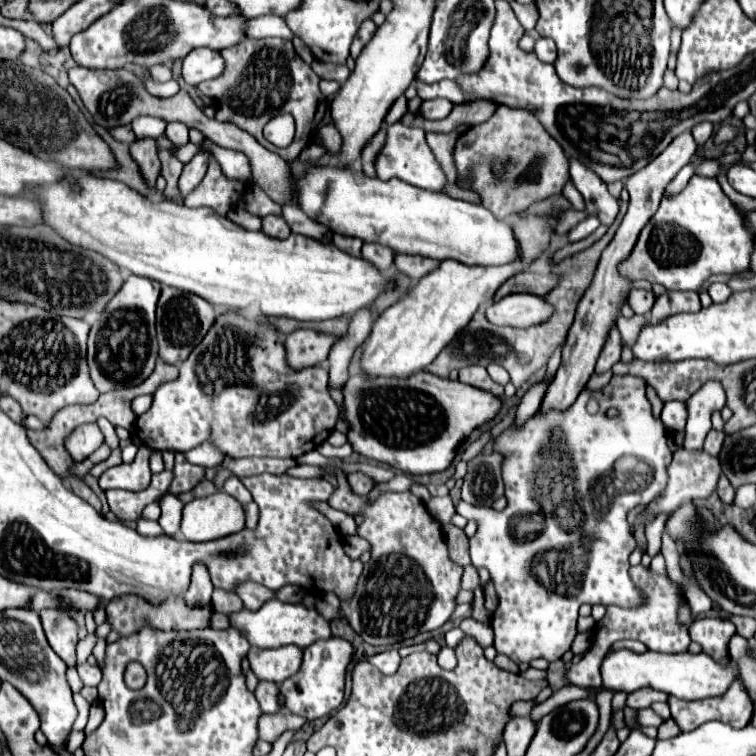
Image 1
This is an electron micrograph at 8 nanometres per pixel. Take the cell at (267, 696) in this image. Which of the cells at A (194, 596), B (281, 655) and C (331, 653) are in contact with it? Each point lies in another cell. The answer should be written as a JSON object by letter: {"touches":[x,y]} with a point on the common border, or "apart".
{"A":"apart","B":{"touches":[269,681]},"C":{"touches":[279,691]}}

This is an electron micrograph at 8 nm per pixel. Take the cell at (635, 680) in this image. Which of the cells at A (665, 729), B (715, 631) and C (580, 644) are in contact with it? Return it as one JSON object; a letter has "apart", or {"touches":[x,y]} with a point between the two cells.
{"A":"apart","B":{"touches":[714,657]},"C":"apart"}

